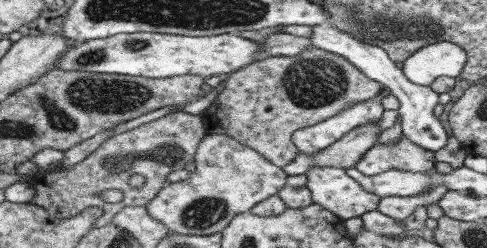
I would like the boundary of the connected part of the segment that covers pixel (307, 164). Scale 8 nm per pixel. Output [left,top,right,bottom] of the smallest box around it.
[282,121,380,176]

